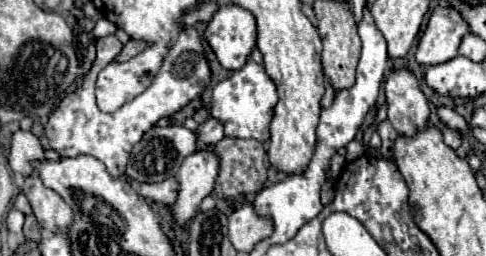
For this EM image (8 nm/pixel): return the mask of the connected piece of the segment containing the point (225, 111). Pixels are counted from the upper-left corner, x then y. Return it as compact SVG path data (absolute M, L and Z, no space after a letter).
M249 58L243 68L235 70L229 78L225 78L213 88L211 116L223 124L225 136L253 138L253 140L265 142L269 140L269 124L273 118L275 102L277 102L277 92L275 92L273 80L267 76L261 64Z

